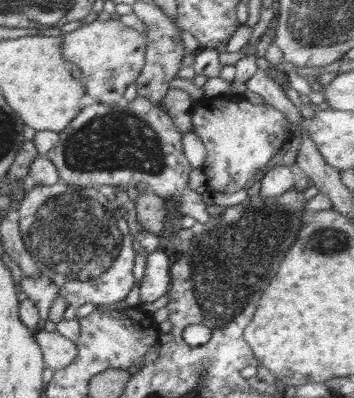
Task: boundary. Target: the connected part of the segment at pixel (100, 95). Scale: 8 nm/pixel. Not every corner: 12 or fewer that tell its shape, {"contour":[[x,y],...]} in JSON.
{"contour":[[119,20],[63,34],[85,94],[122,103],[145,63],[147,38]]}

